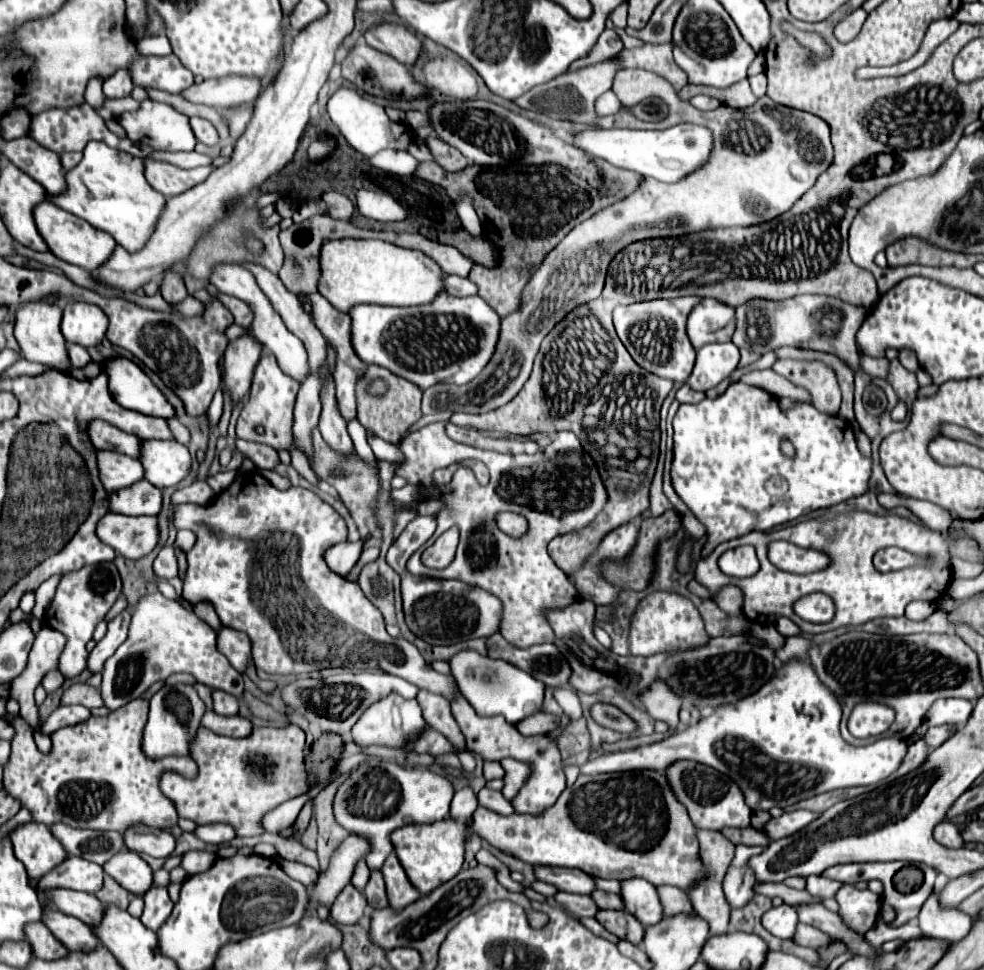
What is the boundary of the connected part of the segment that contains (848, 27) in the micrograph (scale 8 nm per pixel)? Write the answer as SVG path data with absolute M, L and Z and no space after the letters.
M855 9L851 15L847 15L837 27L835 27L835 37L839 41L851 41L863 27L867 13L863 9Z

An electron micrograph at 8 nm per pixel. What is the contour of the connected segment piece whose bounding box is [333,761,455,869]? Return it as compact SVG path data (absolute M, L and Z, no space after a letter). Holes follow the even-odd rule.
M371 761L361 765L345 785L339 787L335 795L335 819L351 833L359 833L371 839L373 851L365 859L369 869L381 869L387 855L393 851L389 835L411 823L435 823L449 815L449 805L453 799L451 783L427 769L403 769L395 763ZM349 813L359 819L349 819Z

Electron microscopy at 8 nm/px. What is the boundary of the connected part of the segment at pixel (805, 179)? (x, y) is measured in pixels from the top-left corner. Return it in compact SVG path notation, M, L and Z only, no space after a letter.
M769 97L757 101L753 109L761 109L763 117L755 123L767 131L769 145L757 155L737 153L729 147L729 123L725 107L709 111L705 125L715 135L715 149L709 165L687 175L675 185L655 179L645 179L641 189L623 201L601 209L591 219L577 225L541 263L531 283L525 287L523 303L517 313L503 317L501 337L493 359L485 371L469 385L437 383L423 391L423 415L437 411L463 411L487 413L509 403L525 385L531 375L533 359L539 351L543 337L561 321L569 311L589 301L599 299L605 287L609 261L625 245L657 237L681 237L719 227L749 227L761 225L787 213L799 197L817 183L817 175L825 173L833 163L831 129L817 115L773 103Z

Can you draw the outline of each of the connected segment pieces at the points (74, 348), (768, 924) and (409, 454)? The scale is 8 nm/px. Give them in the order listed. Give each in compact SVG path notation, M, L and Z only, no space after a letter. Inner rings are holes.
M71 343L67 347L67 355L69 355L69 361L71 361L73 367L83 367L83 365L87 365L91 361L87 349L81 347L81 345L75 345L75 343Z
M779 905L763 915L763 927L779 939L793 939L797 933L799 917L797 909L789 905Z
M437 421L431 425L425 425L423 429L409 433L401 443L399 443L405 461L399 465L397 475L405 477L409 483L415 483L421 487L423 497L435 497L447 503L447 507L437 515L437 531L433 533L433 537L425 543L435 543L435 539L447 531L451 525L457 525L461 531L461 541L457 547L457 555L453 559L453 563L443 569L429 569L423 567L421 563L421 553L423 547L419 551L415 551L411 555L411 559L407 561L407 569L413 575L423 575L423 577L435 577L435 579L461 579L469 585L477 585L493 595L497 595L503 605L505 605L505 615L501 621L501 629L499 633L513 645L517 647L531 647L537 643L553 643L553 629L547 621L547 613L549 611L557 611L557 609L565 609L569 607L569 603L575 603L581 599L581 595L577 593L577 587L569 581L569 577L565 573L561 573L561 569L553 563L553 559L547 553L547 543L557 537L557 535L565 535L569 531L577 531L577 529L585 529L585 525L589 525L591 521L595 521L595 517L601 513L601 509L605 507L607 501L607 489L601 481L599 469L593 461L593 457L583 449L581 441L577 439L575 433L571 431L561 431L555 435L555 439L547 445L541 447L535 455L525 455L525 457L517 457L511 453L497 453L497 451L485 451L473 445L465 445L465 443L457 443L453 439L447 437L445 433L445 423ZM467 459L477 459L483 461L491 473L491 481L487 487L481 487L479 483L475 483L475 479L471 481L471 487L431 487L431 473L435 471L435 461L467 461ZM503 511L513 511L519 513L523 517L527 517L529 521L529 531L525 537L521 539L511 539L509 535L505 535L499 527L495 517Z

